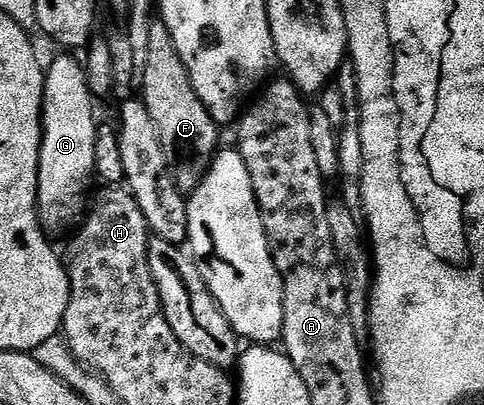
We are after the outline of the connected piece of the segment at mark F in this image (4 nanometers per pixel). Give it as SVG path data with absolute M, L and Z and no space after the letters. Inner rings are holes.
M153 19L150 23L147 50L147 71L143 75L139 97L155 122L155 131L159 131L159 143L163 143L163 155L167 159L173 182L177 184L181 193L192 195L207 175L207 171L213 165L213 158L219 152L219 126L211 119L207 107L203 107L191 83L187 67L183 59L179 59L179 51L175 51L171 31L167 31L160 19Z

